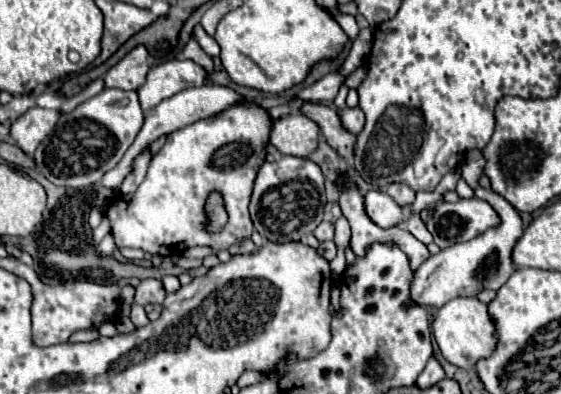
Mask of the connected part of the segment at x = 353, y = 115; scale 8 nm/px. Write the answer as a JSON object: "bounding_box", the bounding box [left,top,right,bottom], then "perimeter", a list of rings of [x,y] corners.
{"bounding_box":[338,106,364,134],"perimeter":[[[360,106],[356,108],[338,108],[338,118],[342,122],[342,128],[352,132],[352,134],[358,134],[362,128],[364,128],[364,112],[360,110]]]}

